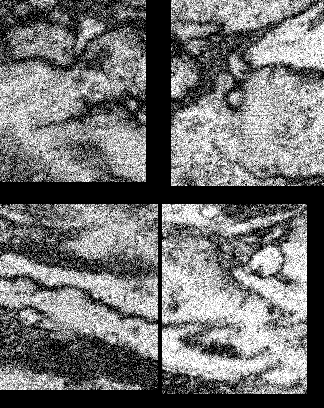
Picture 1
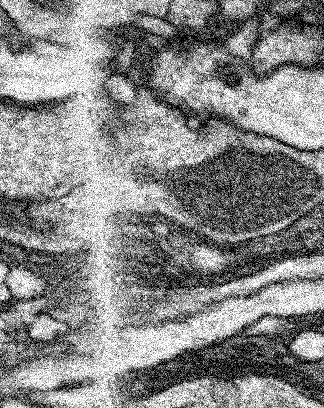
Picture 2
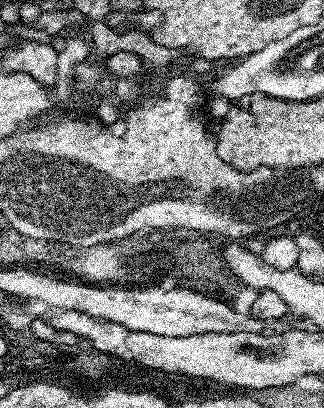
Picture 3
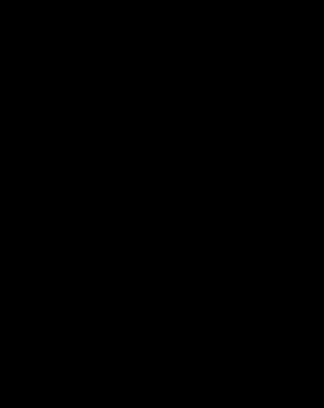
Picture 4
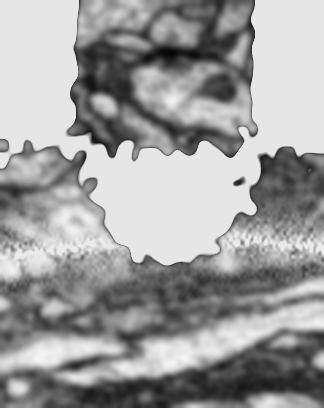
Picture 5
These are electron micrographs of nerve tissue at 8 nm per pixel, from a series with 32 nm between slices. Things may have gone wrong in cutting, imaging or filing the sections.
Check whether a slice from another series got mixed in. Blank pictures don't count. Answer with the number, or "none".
none

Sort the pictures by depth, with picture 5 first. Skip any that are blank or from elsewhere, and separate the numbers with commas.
5, 2, 1, 3

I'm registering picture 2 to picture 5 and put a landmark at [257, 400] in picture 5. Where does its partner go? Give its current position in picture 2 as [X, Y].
[245, 382]

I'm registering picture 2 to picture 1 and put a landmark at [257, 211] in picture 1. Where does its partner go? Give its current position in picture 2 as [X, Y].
[33, 231]

